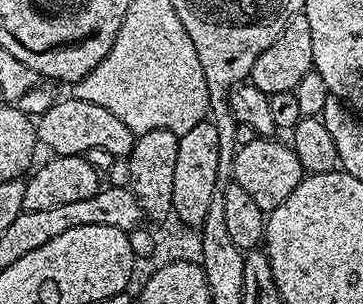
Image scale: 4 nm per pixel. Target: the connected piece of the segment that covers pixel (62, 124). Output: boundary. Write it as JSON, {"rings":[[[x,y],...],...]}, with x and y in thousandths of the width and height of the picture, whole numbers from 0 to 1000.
{"rings":[[[198,322],[160,326],[149,336],[124,372],[99,385],[96,418],[105,464],[121,484],[127,474],[146,513],[234,513],[256,507],[245,500],[267,497],[292,500],[300,513],[344,520],[364,493],[372,457],[372,438],[350,414],[339,414],[339,401],[328,401],[328,388],[317,388],[317,375],[306,375],[306,362],[284,362],[284,349],[262,349],[262,336],[229,336]]]}

